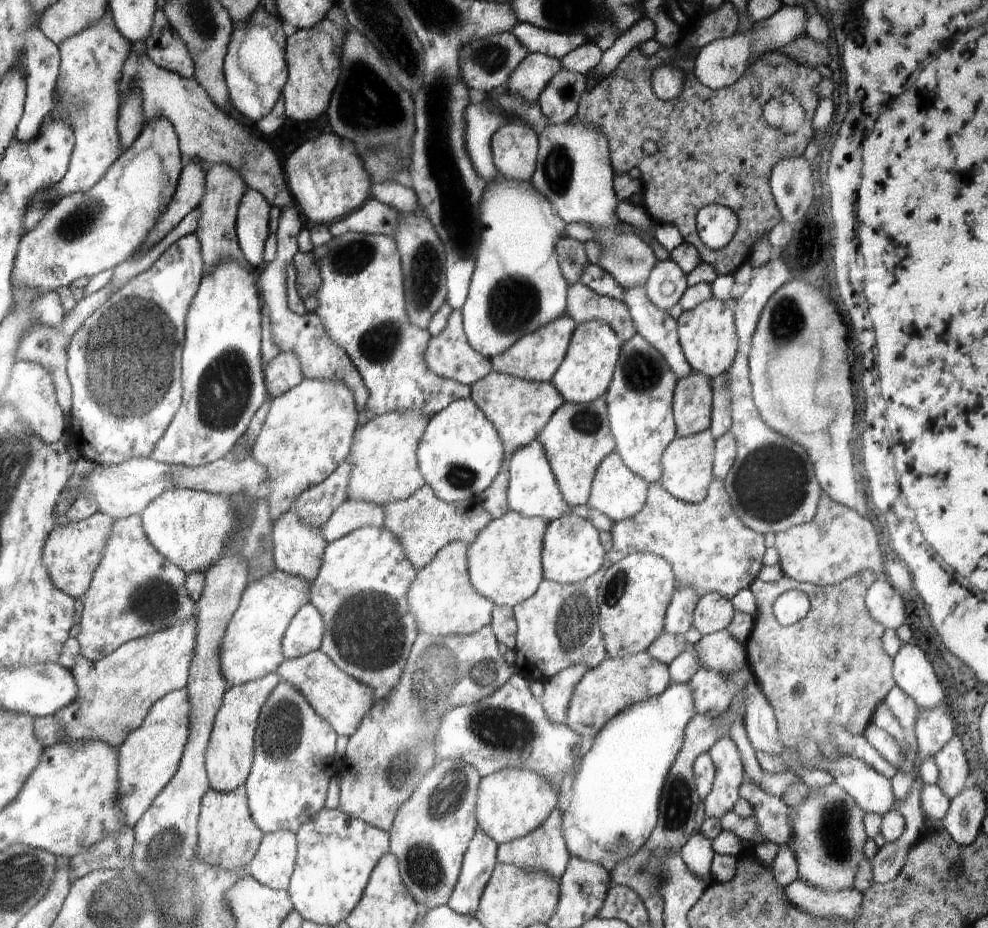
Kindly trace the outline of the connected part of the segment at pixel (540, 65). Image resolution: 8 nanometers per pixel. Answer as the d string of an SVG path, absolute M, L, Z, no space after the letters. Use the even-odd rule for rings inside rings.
M529 53L510 75L508 93L536 102L550 80L562 69L560 59L543 53Z

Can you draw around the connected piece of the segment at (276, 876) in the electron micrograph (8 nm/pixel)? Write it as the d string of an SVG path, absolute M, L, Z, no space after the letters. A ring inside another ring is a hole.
M280 830L263 836L256 856L248 867L250 875L263 886L288 891L298 852L296 834Z

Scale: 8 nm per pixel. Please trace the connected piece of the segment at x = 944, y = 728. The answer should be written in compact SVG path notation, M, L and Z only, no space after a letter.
M944 702L934 708L918 707L913 726L919 755L935 755L952 738L952 718Z

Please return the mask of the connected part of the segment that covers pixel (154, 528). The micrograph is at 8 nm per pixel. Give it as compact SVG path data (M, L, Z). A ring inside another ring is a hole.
M174 487L164 490L164 493L152 501L143 514L140 514L140 518L146 539L154 544L155 550L169 562L182 567L188 574L195 571L206 573L206 570L211 569L212 564L216 562L224 550L224 542L228 540L230 532L234 530L234 526L238 522L238 518L232 516L232 506L226 497L204 491Z

